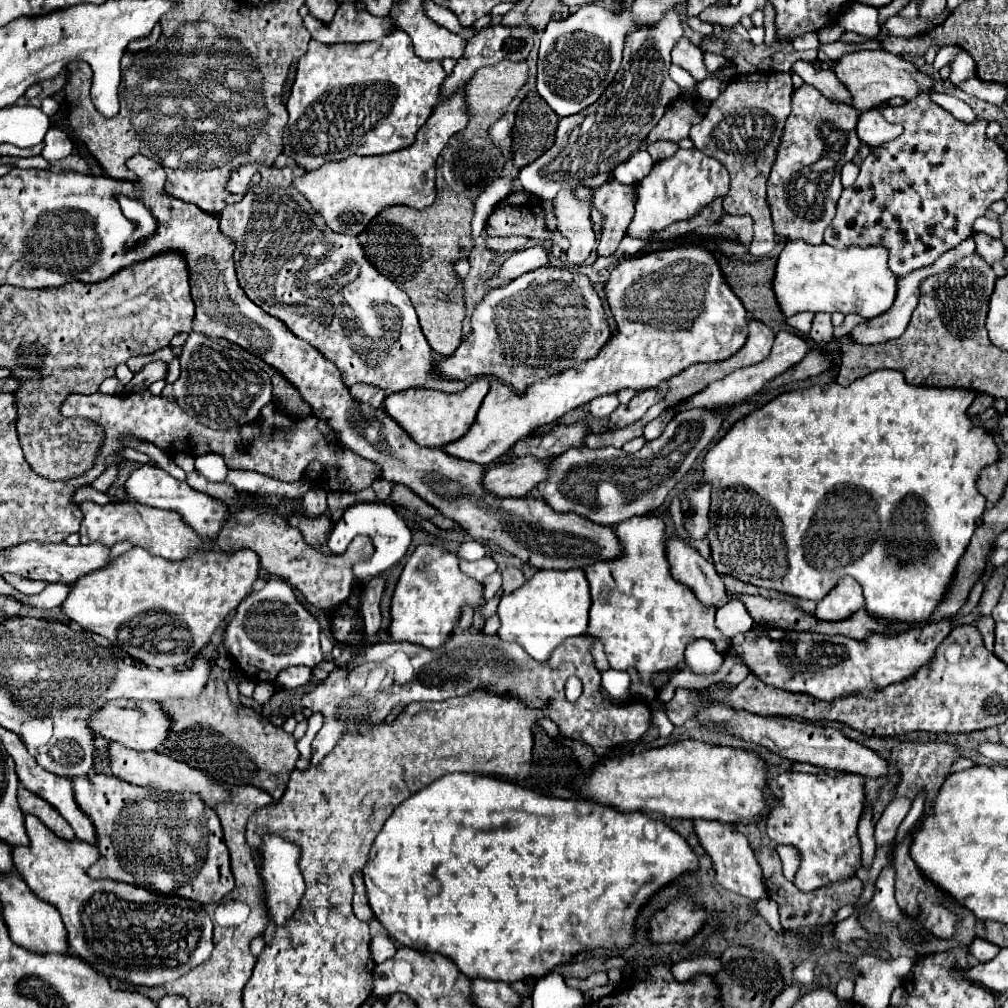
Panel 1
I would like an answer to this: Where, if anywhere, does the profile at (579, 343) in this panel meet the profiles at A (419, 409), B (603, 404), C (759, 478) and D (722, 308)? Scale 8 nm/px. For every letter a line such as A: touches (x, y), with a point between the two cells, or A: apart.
A: touches (478, 376)
B: apart
C: apart
D: touches (564, 368)

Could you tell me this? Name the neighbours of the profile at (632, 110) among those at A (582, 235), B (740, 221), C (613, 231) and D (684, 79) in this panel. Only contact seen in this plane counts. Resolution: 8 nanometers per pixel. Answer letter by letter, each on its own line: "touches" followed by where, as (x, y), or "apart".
A: touches (561, 189)
B: apart
C: touches (601, 183)
D: touches (672, 78)

